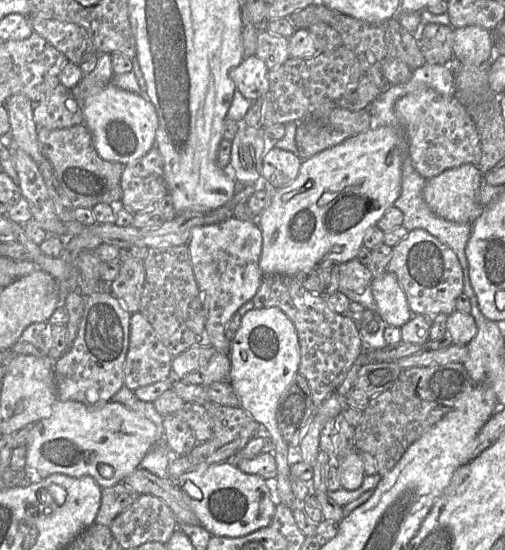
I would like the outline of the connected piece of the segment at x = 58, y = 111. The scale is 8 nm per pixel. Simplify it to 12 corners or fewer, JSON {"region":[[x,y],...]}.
{"region":[[59,84],[34,103],[37,127],[63,129],[84,124],[71,89]]}

